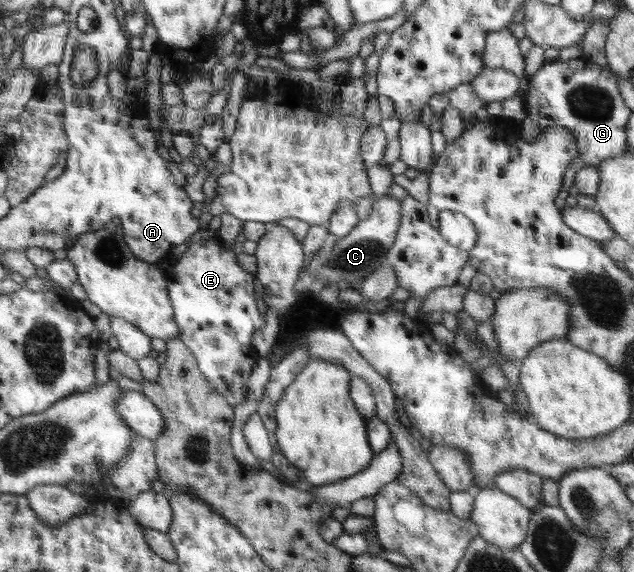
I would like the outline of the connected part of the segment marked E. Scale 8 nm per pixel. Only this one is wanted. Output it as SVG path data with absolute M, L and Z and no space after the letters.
M216 239L192 243L182 253L178 263L163 271L167 280L168 297L173 309L173 319L179 326L179 339L197 360L197 367L206 380L233 407L246 400L249 393L248 377L260 357L252 346L252 334L265 325L263 314L258 311L254 296L253 274L246 272L234 251L224 249Z

